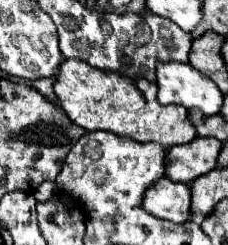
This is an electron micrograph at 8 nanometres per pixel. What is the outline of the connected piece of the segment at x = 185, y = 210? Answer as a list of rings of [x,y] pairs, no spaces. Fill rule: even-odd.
[[[166,177],[158,179],[146,189],[142,209],[172,223],[184,223],[190,219],[190,185],[174,183]]]

